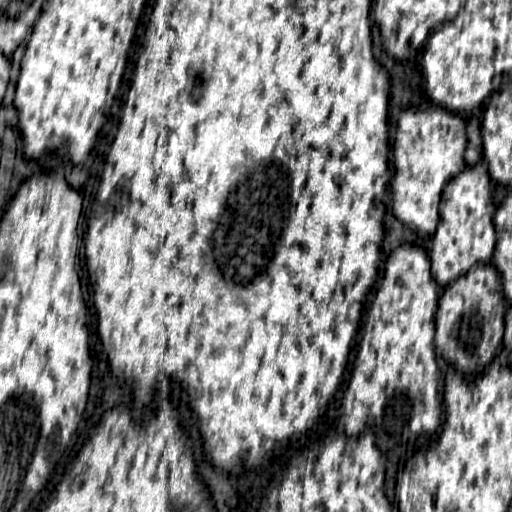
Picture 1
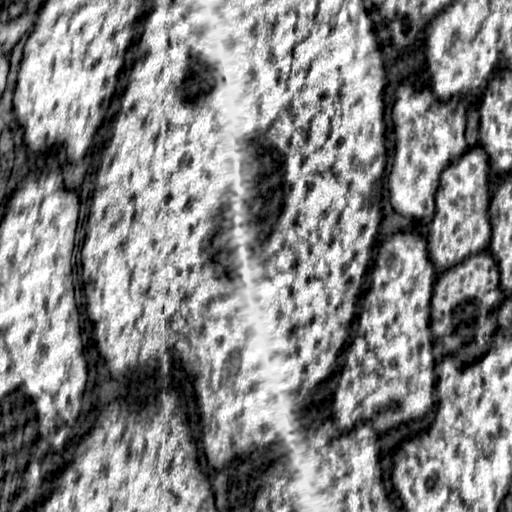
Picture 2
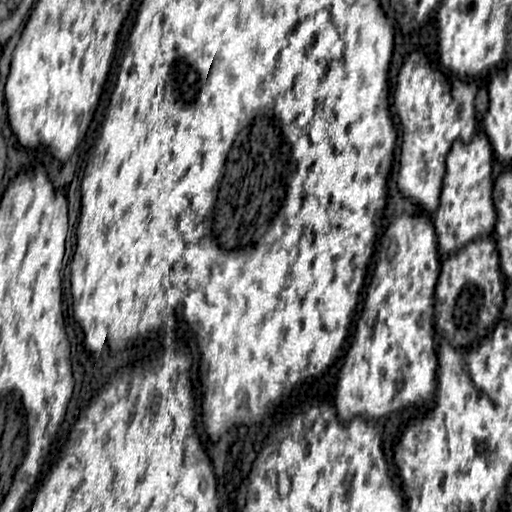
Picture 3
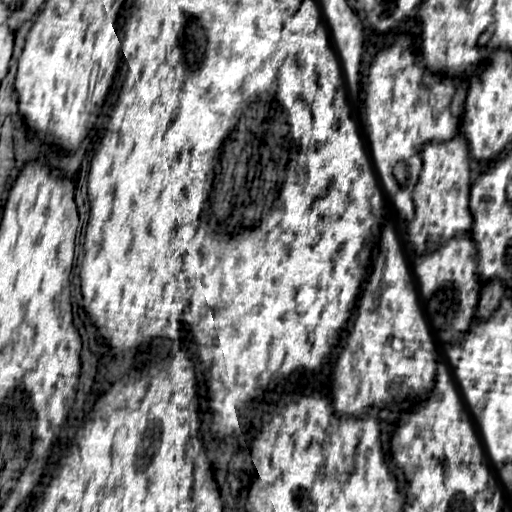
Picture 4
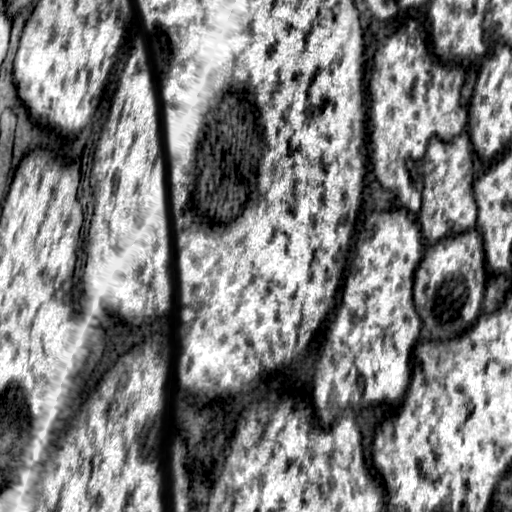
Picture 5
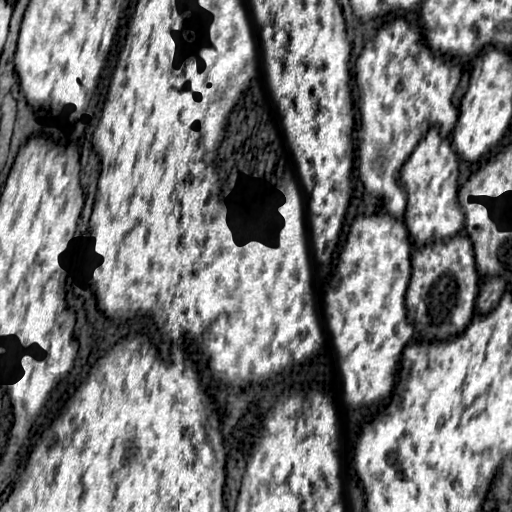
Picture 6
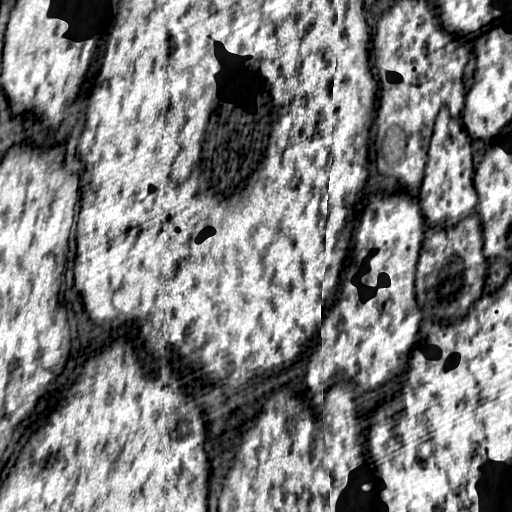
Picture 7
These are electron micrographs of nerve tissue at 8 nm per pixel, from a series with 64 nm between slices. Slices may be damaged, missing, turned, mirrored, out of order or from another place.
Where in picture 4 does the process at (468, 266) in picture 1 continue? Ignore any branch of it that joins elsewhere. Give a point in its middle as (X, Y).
(442, 196)

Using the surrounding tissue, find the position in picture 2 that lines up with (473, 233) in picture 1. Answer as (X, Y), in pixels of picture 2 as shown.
(472, 227)

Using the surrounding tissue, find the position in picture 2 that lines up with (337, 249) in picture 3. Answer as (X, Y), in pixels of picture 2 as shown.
(331, 255)

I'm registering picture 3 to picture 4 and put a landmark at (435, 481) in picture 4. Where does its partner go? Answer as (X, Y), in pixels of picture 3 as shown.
(431, 486)

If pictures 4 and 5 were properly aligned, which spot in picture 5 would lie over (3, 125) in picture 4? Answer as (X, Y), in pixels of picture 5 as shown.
(6, 120)

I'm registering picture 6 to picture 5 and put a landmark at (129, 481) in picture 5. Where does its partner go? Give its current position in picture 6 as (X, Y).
(115, 488)

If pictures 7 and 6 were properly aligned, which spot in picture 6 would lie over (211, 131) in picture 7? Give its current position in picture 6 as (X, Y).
(226, 117)

